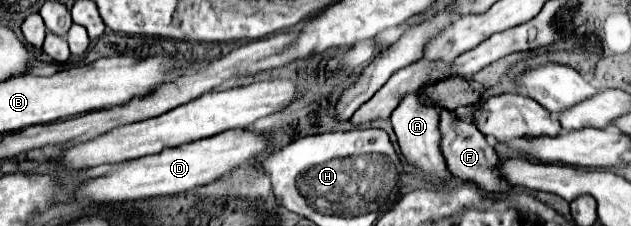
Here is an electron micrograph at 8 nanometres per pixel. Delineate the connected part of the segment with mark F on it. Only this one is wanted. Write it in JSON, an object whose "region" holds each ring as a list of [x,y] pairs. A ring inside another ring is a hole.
{"region":[[[441,110],[441,120],[439,120],[439,130],[441,130],[441,150],[447,160],[449,172],[465,182],[473,182],[485,192],[507,192],[511,186],[505,182],[501,170],[499,170],[499,156],[495,148],[491,148],[485,142],[485,136],[477,130],[477,126],[471,120],[461,120],[449,110]]]}

